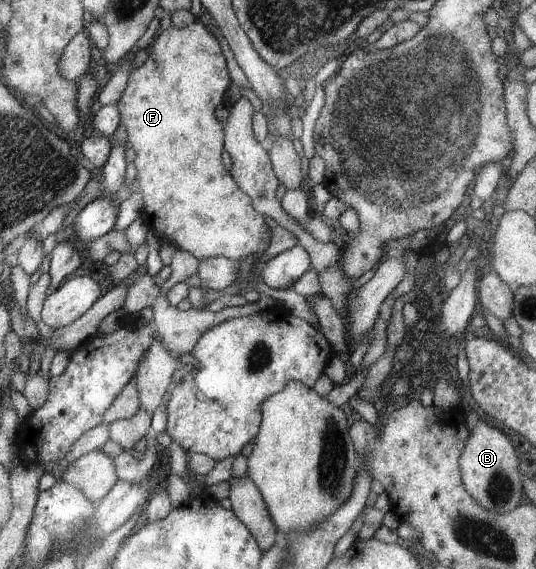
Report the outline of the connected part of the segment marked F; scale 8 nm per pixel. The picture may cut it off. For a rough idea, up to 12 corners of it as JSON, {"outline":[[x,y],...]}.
{"outline":[[203,19],[115,103],[139,217],[199,261],[271,232],[221,162],[230,79]]}

